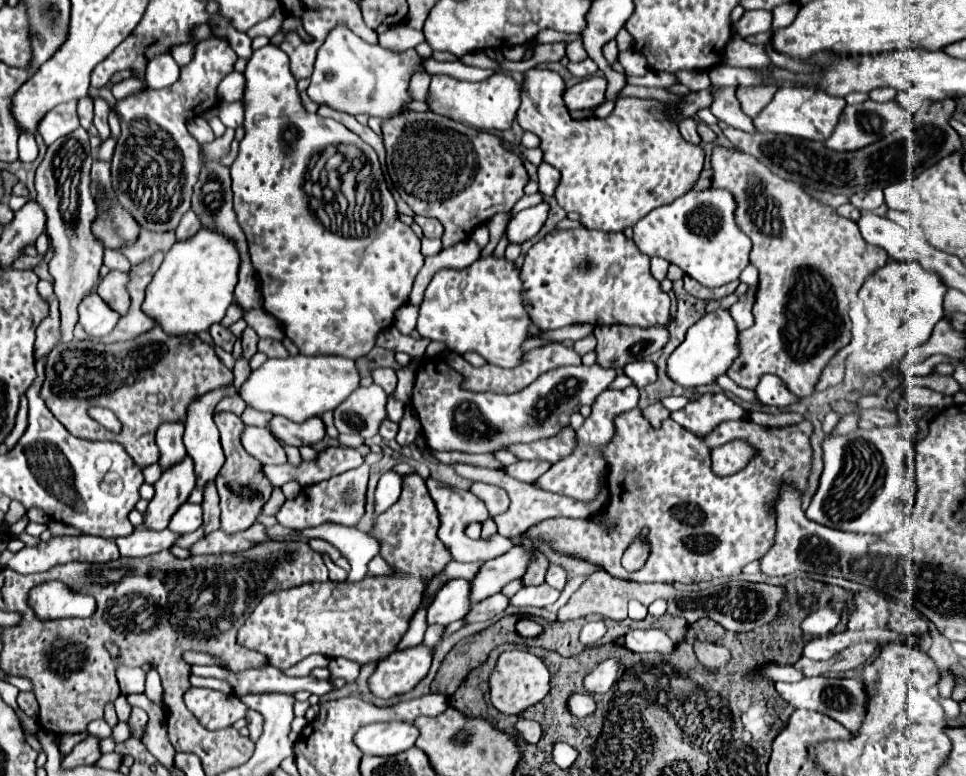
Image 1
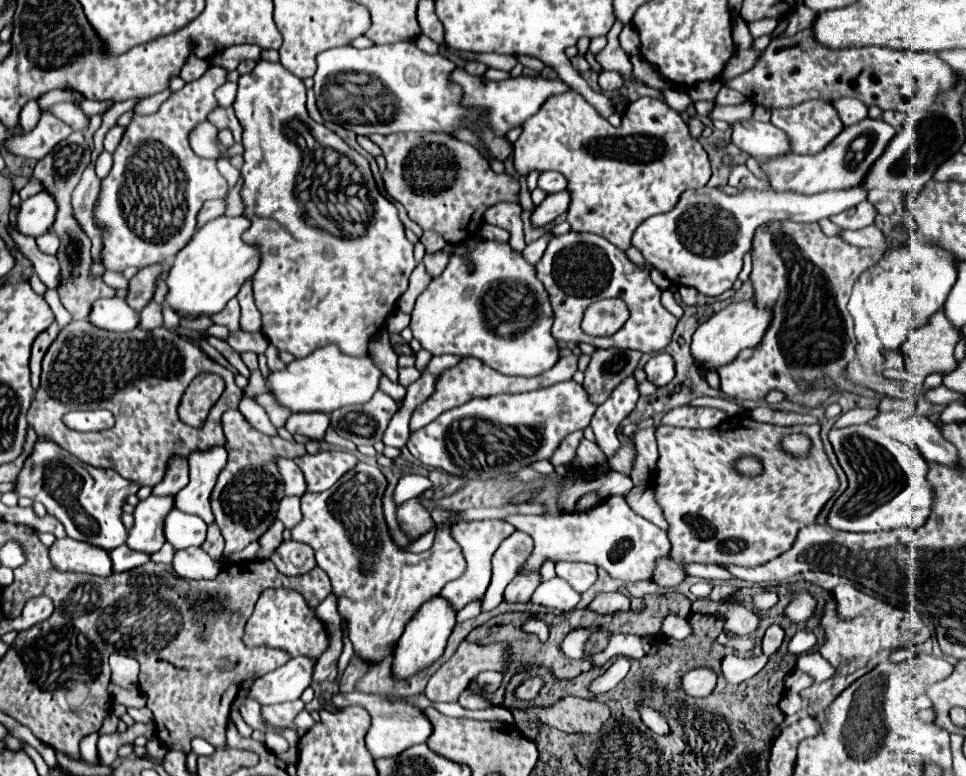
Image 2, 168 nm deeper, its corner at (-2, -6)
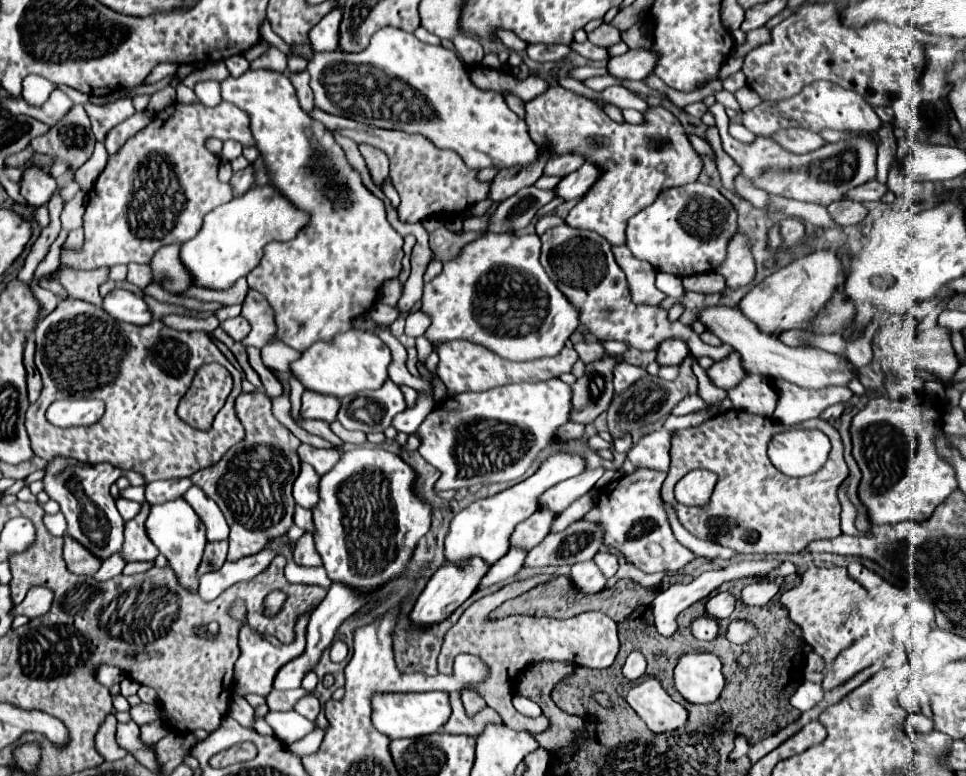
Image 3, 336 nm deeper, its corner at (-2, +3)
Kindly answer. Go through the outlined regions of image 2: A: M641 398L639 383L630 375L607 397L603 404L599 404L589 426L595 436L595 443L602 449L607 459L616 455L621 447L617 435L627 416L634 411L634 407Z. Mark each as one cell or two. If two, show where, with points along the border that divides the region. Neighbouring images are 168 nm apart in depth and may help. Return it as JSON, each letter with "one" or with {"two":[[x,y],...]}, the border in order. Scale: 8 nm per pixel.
{"A":"one"}

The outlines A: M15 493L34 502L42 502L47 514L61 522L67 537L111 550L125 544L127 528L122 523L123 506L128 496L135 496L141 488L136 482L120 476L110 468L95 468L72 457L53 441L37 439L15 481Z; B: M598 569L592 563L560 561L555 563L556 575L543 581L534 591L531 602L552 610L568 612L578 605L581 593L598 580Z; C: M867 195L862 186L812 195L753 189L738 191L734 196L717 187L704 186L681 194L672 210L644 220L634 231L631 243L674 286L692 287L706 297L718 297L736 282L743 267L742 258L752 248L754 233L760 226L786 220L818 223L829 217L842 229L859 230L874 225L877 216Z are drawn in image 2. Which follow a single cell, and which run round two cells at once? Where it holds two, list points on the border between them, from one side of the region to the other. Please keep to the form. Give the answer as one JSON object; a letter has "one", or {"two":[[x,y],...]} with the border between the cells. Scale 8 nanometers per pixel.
{"A":"one","B":{"two":[[555,576],[558,575],[565,579],[580,593]]},"C":{"two":[[866,200],[847,207],[843,211],[839,211],[829,217]]}}

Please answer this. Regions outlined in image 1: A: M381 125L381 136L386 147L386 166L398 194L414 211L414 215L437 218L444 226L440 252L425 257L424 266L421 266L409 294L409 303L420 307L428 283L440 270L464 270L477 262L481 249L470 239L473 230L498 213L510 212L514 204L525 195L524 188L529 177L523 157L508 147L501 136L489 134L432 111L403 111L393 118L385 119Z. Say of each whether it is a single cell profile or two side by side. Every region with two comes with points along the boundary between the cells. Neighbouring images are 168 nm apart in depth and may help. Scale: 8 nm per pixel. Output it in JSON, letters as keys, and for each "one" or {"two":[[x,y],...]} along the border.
{"A":{"two":[[469,238],[455,243],[441,249]]}}

